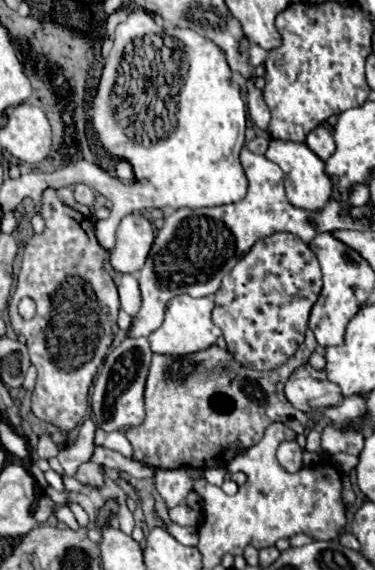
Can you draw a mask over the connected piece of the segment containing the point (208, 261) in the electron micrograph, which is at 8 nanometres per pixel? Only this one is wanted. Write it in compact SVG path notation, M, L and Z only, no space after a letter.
M242 149L240 161L248 177L248 193L242 201L204 209L176 209L166 217L146 265L136 273L142 291L142 307L128 329L128 337L148 337L156 331L164 321L166 303L176 295L214 295L222 277L232 271L238 259L248 253L258 239L288 231L296 233L304 243L310 243L316 235L314 225L308 221L308 211L294 207L286 199L284 173L276 163L268 161L264 155L250 153L248 149Z

